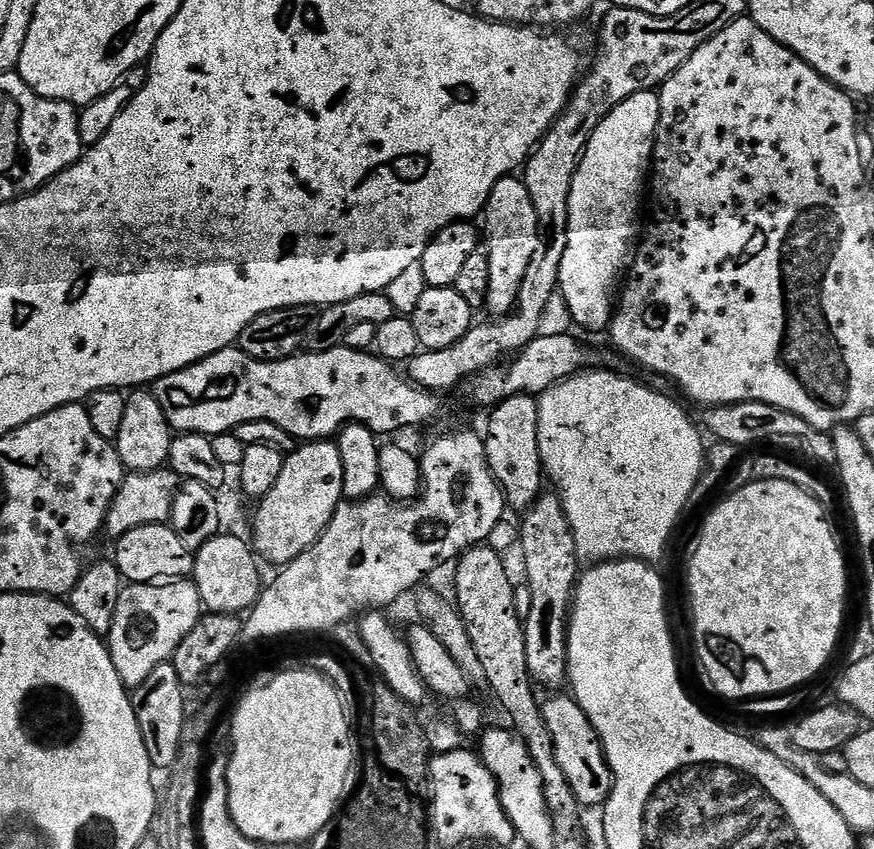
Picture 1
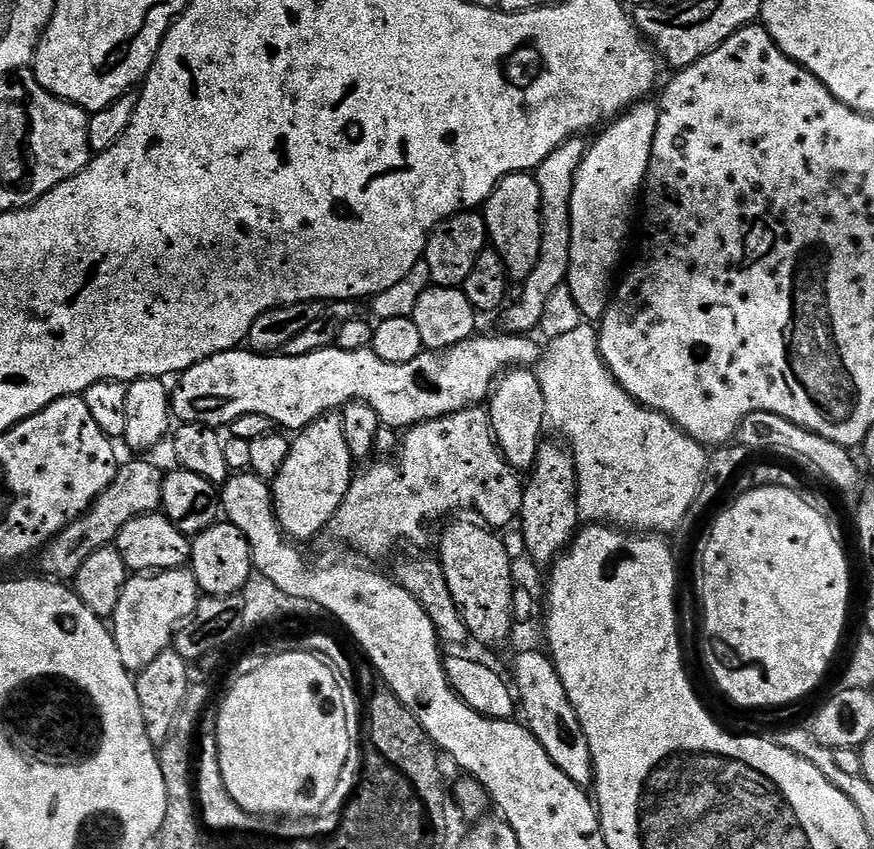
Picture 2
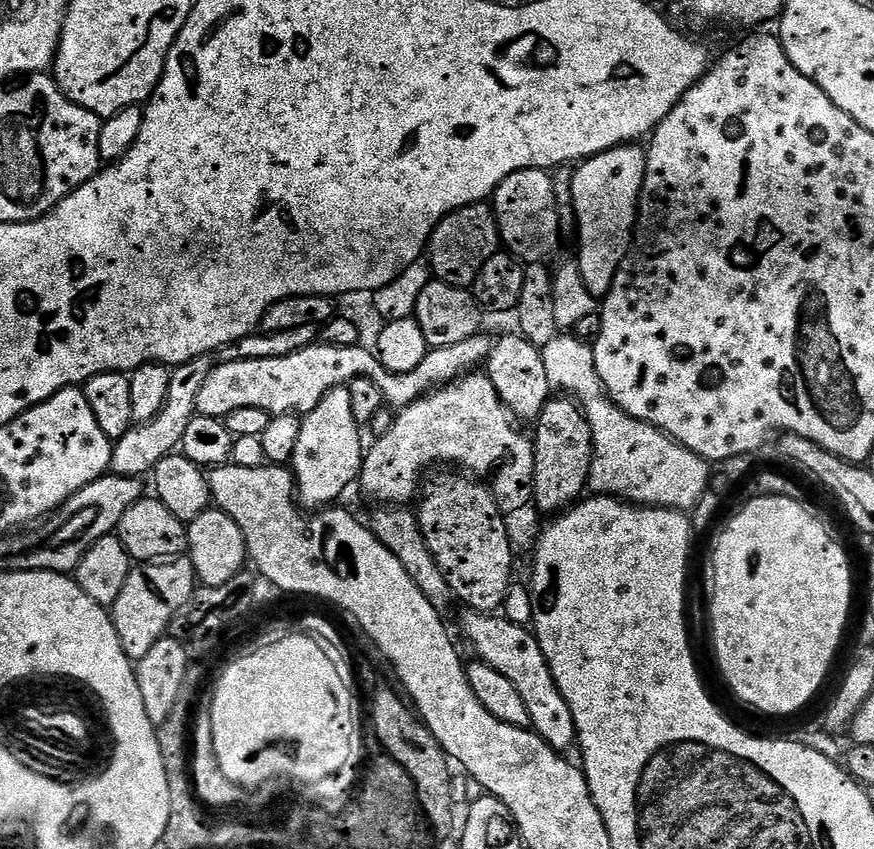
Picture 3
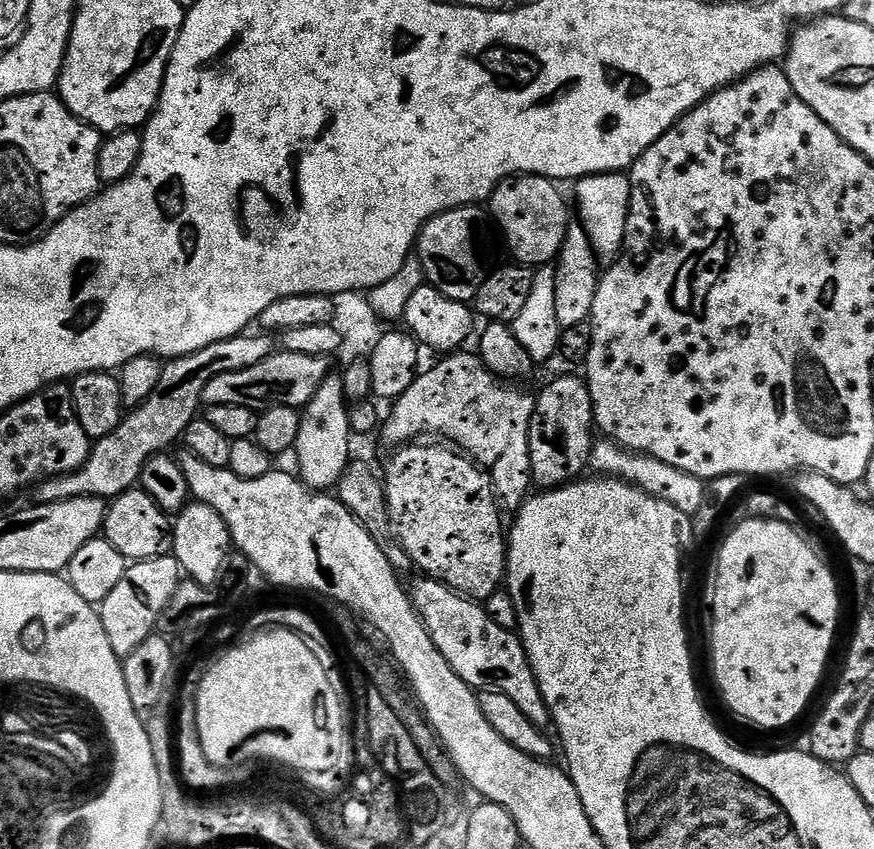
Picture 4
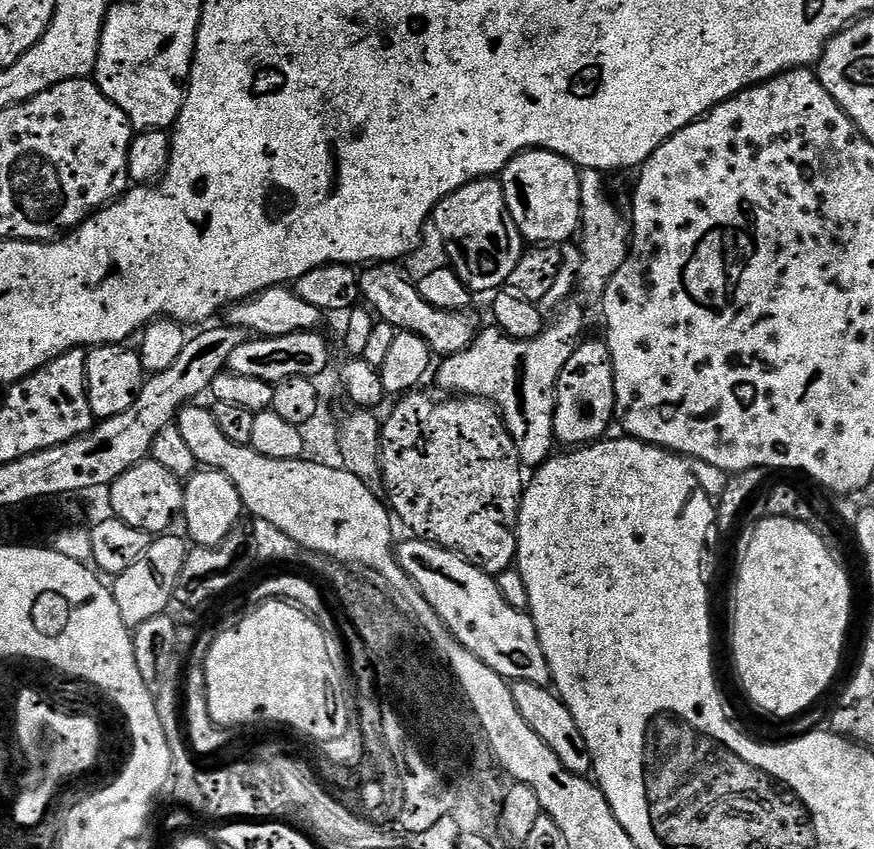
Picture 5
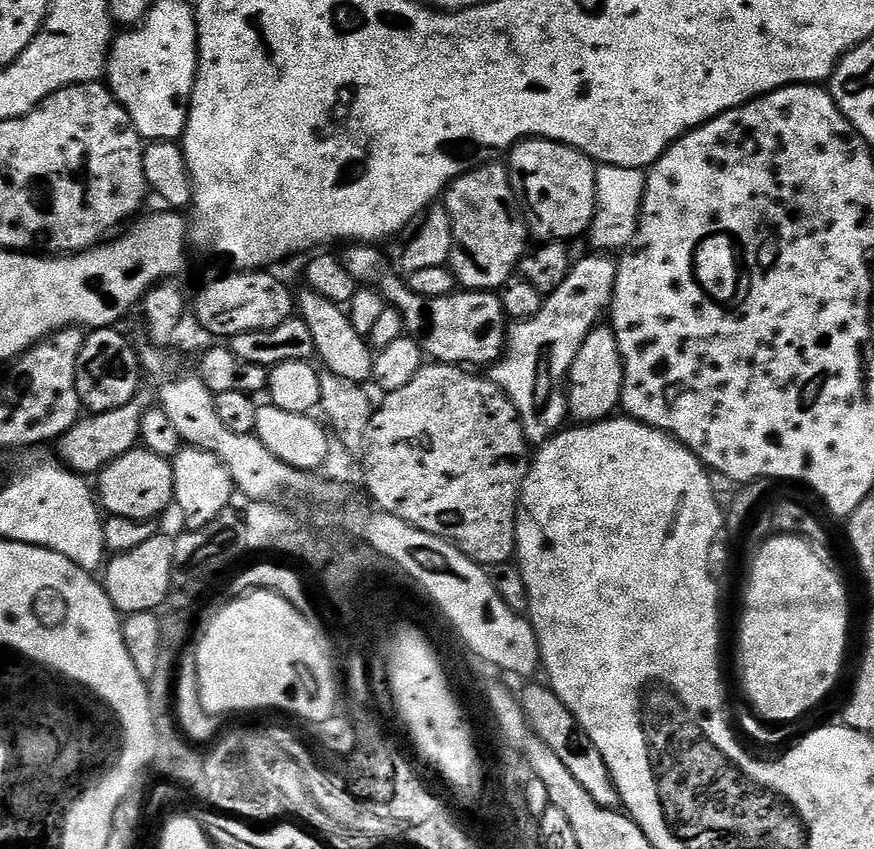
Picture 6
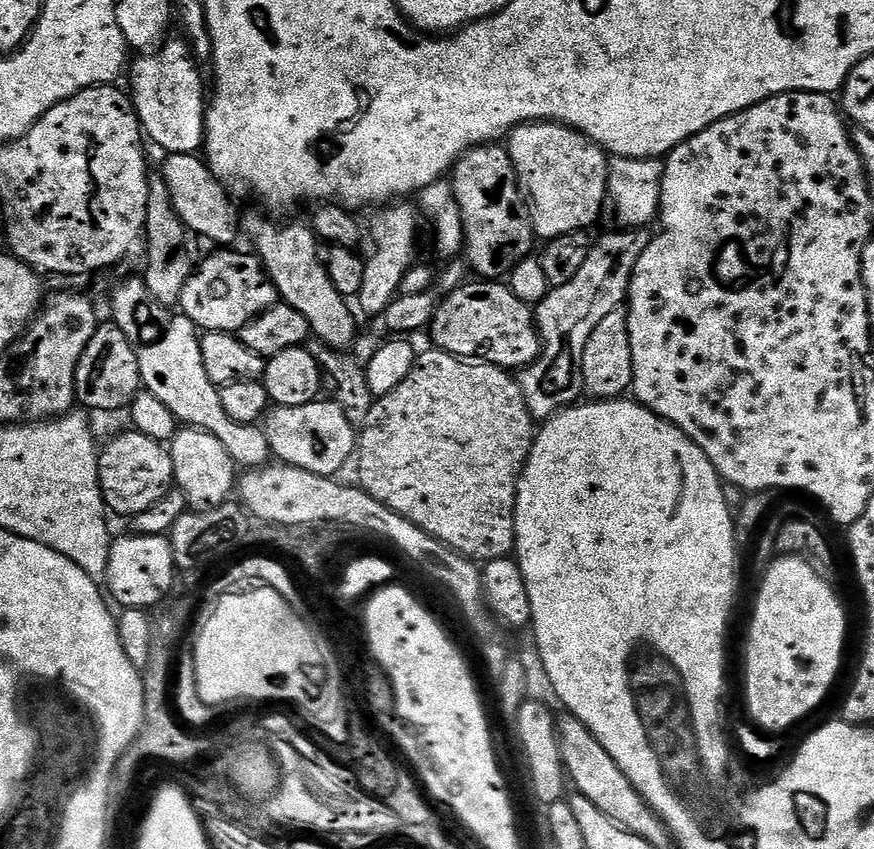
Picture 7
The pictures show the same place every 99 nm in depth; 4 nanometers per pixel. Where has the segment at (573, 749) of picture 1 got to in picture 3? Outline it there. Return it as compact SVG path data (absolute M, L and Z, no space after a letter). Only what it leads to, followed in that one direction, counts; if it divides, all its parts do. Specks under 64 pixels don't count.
M480 614L475 619L476 625L472 632L476 637L472 644L480 655L477 657L498 670L502 678L510 678L510 682L514 682L514 690L518 690L518 694L522 694L522 702L526 702L526 710L532 719L531 727L536 735L557 752L567 753L567 748L577 743L574 714L554 682L550 666L544 660L535 635L527 627L511 624L496 614Z

